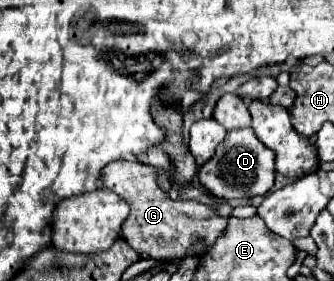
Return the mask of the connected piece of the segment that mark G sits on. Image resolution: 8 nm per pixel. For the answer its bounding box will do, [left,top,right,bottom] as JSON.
[101,161,227,259]

